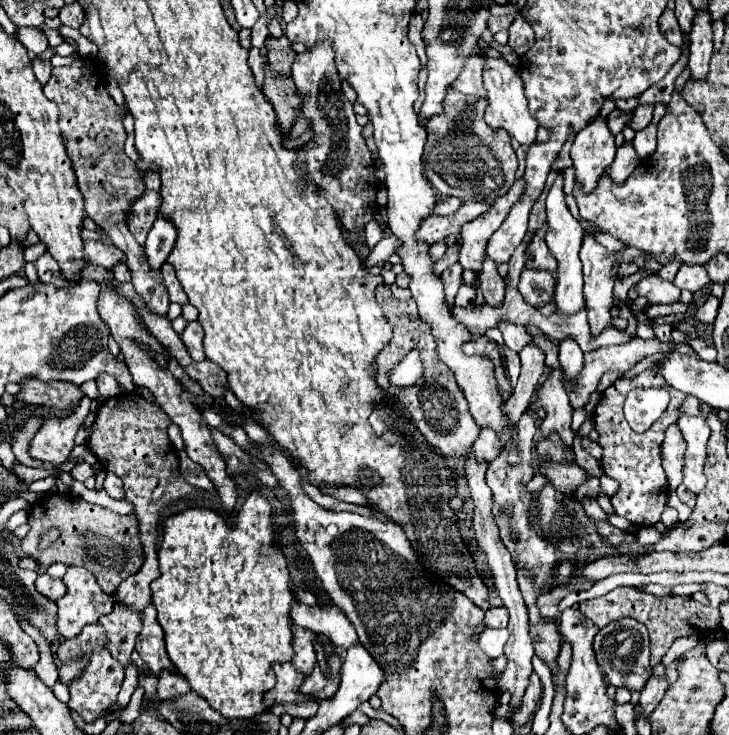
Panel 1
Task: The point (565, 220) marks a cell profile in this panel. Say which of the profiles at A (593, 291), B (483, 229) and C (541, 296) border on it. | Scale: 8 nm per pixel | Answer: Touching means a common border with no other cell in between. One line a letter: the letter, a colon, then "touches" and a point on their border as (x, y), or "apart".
A: touches (581, 263)
B: apart
C: touches (554, 288)

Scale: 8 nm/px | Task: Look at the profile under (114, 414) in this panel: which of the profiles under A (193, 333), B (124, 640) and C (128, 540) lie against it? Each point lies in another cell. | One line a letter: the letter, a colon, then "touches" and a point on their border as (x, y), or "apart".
A: apart
B: touches (130, 605)
C: touches (142, 554)

